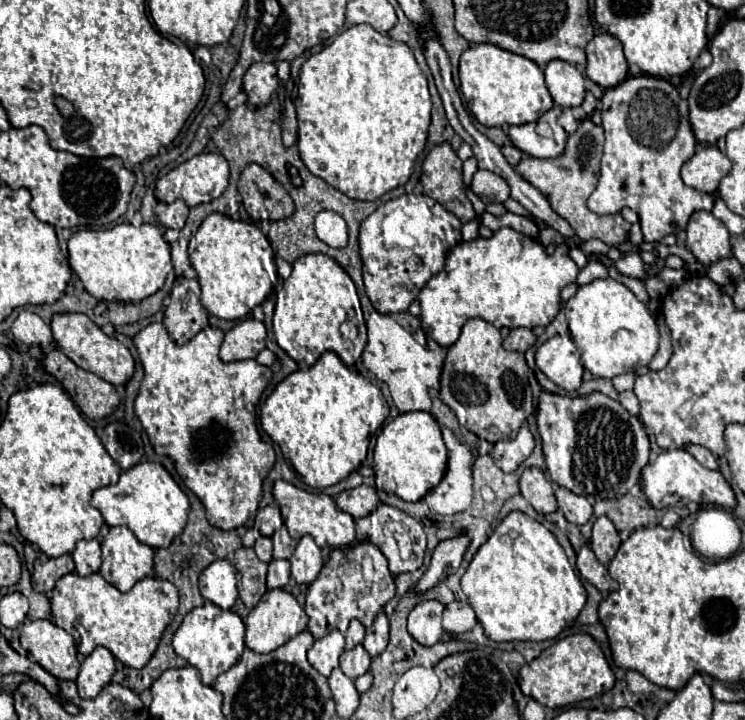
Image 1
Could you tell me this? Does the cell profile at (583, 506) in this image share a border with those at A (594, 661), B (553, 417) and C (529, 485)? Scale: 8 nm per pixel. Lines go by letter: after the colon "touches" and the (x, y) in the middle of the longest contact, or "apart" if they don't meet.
A: apart
B: touches (574, 493)
C: touches (555, 497)

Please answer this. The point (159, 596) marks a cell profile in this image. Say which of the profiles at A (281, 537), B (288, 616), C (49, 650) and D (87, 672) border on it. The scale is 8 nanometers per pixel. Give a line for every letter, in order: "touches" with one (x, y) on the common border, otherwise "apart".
A: apart
B: apart
C: touches (69, 635)
D: touches (103, 647)

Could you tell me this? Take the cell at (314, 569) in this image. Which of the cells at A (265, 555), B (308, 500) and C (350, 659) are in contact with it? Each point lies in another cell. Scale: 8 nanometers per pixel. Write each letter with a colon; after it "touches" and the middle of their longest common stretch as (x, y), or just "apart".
A: apart
B: touches (312, 538)
C: apart

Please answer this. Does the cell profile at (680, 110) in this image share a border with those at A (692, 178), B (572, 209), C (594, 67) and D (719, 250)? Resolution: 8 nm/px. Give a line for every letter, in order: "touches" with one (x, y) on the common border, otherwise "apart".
A: touches (689, 185)
B: touches (597, 179)
C: touches (618, 83)
D: touches (693, 212)

